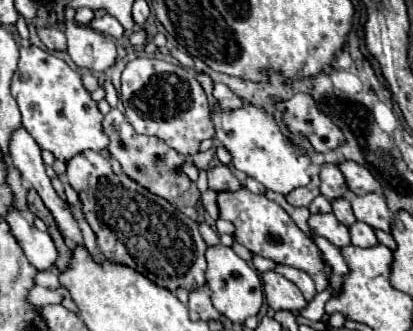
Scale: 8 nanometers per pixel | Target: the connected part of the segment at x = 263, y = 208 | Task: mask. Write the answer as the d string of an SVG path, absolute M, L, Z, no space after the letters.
M242 187L238 191L218 193L218 207L220 207L220 217L236 225L234 239L242 243L246 249L266 259L272 259L274 263L306 271L314 279L318 293L322 293L328 287L328 277L324 273L324 261L320 257L320 251L312 243L312 239L298 229L292 217L278 203L270 201L266 195L256 195L250 193L246 187Z

